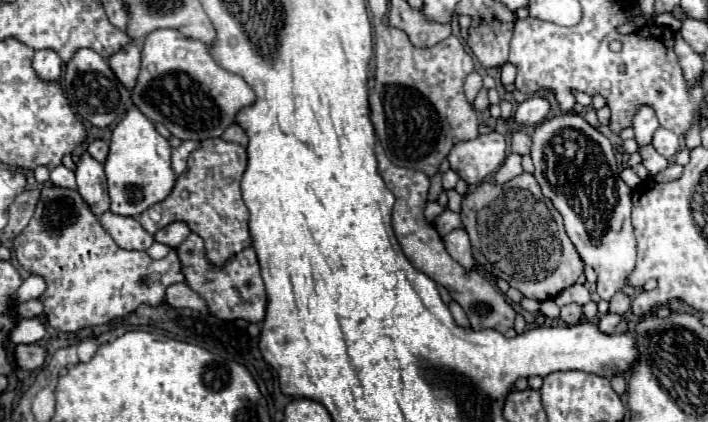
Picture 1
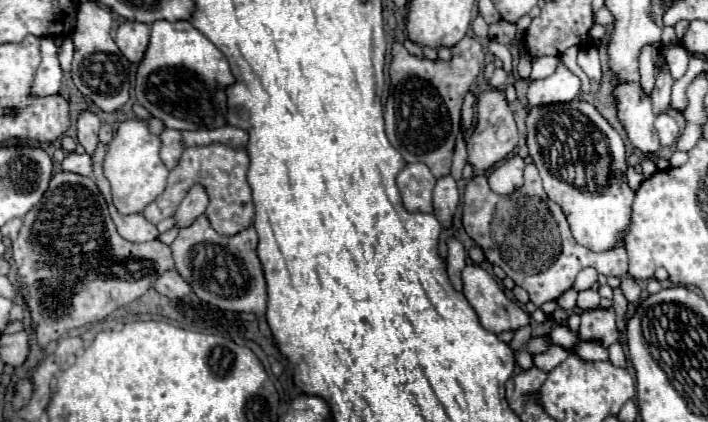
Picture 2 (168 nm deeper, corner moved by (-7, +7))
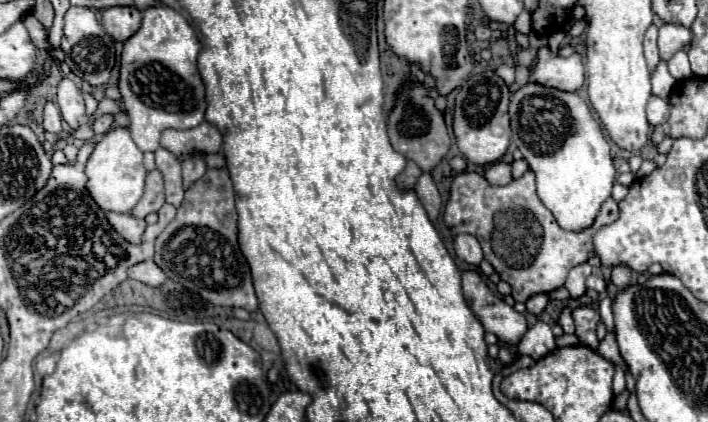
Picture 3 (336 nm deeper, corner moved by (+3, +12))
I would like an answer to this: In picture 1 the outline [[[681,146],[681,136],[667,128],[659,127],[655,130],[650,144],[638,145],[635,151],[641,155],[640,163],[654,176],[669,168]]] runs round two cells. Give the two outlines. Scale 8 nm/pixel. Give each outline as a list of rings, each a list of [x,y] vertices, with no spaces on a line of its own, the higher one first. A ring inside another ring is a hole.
[[[659,127],[655,130],[652,141],[650,142],[656,152],[664,156],[669,163],[673,162],[677,151],[681,149],[682,138],[675,132],[667,128]]]
[[[644,144],[638,145],[636,147],[636,153],[641,155],[641,164],[647,168],[651,176],[658,174],[659,172],[663,171],[663,169],[668,169],[669,162],[664,156],[657,153],[653,145]]]

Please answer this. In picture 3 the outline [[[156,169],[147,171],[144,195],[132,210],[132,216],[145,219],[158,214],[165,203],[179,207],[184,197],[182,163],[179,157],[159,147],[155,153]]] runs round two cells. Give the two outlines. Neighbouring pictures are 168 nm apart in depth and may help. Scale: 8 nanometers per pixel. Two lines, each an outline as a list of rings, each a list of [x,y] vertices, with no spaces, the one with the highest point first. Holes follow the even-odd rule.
[[[159,147],[155,153],[155,166],[163,176],[165,203],[179,207],[185,193],[184,188],[182,188],[181,160],[165,148]]]
[[[155,169],[147,171],[144,195],[136,203],[132,210],[132,216],[145,219],[148,215],[158,214],[162,205],[165,204],[164,180],[162,174]]]

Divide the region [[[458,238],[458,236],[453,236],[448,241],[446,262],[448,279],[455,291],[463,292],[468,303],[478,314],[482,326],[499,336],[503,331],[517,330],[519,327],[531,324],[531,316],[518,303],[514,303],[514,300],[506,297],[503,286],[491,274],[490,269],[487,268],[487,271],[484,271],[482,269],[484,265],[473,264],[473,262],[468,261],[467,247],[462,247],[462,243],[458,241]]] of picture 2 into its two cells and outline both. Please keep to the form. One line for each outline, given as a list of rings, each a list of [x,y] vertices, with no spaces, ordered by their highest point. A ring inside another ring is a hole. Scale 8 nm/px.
[[[453,236],[448,241],[447,274],[455,291],[463,292],[461,269],[468,264],[467,247],[462,247],[458,236]]]
[[[468,261],[468,264],[461,269],[464,297],[478,314],[482,326],[499,336],[503,331],[517,330],[519,327],[531,324],[532,319],[527,311],[518,303],[514,303],[514,300],[506,297],[500,282],[491,274],[490,269],[487,268],[487,271],[484,271],[483,267],[482,264],[473,264]]]

